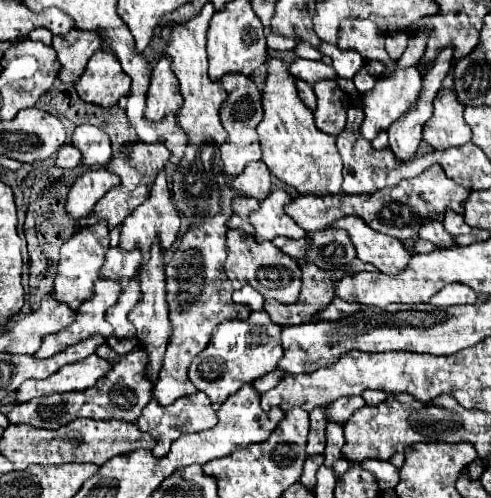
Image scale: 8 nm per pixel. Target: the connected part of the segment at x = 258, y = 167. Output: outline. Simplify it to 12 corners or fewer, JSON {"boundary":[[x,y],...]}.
{"boundary":[[255,161],[233,179],[237,193],[259,203],[271,193],[271,171]]}

